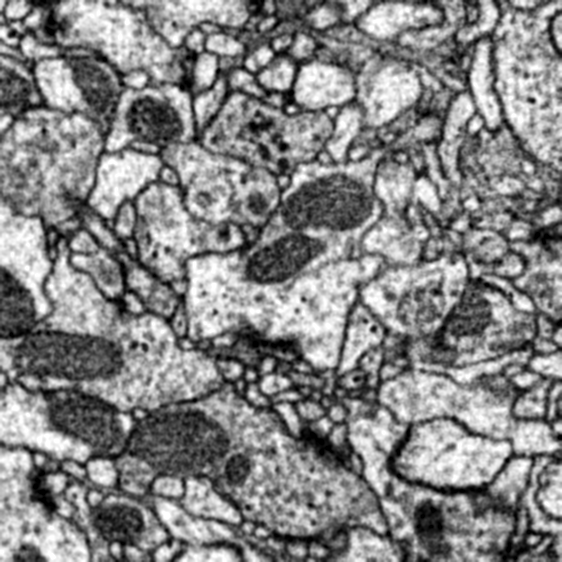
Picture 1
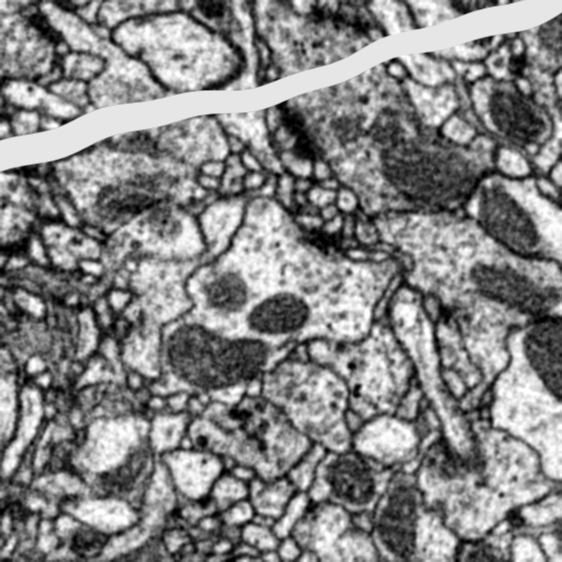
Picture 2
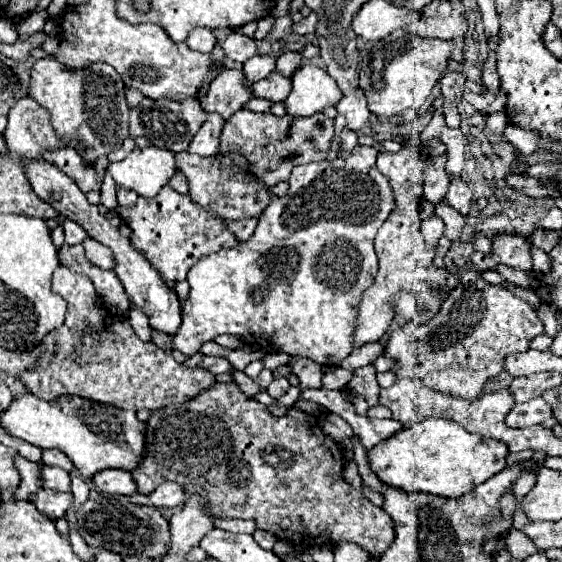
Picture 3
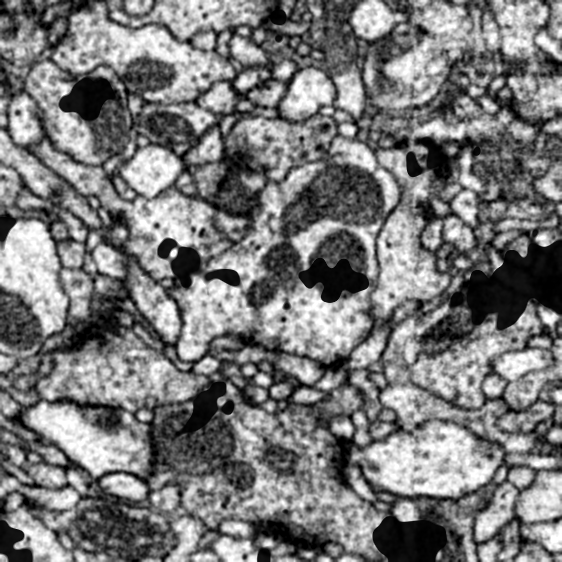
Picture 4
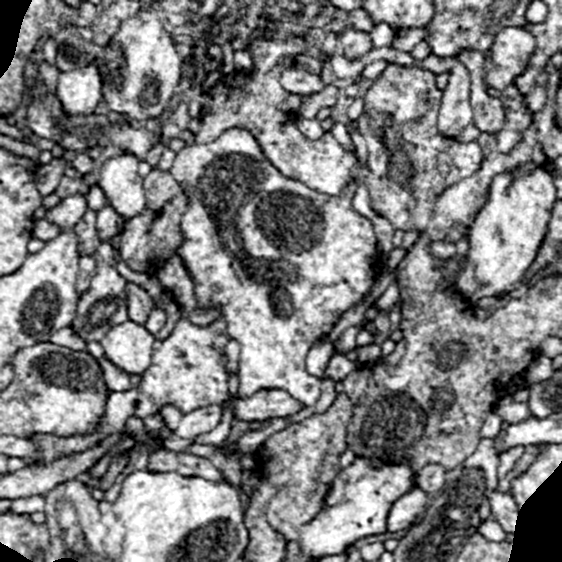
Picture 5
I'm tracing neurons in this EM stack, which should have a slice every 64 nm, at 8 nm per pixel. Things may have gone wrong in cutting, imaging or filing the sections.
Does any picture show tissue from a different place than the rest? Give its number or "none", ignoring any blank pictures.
none

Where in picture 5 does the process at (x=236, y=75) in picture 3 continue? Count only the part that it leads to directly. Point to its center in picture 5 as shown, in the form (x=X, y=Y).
(x=88, y=265)

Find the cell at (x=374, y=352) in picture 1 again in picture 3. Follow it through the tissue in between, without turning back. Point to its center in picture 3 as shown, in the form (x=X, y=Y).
(x=364, y=381)

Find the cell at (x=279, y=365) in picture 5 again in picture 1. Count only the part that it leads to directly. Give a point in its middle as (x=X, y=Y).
(x=297, y=284)

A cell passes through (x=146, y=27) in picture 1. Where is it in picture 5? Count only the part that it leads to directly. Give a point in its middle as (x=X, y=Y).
(x=32, y=304)

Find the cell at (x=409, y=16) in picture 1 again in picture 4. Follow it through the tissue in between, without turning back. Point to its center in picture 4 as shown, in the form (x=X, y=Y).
(x=372, y=19)

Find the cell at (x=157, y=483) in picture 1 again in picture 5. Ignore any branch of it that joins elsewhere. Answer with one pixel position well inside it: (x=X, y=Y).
(x=431, y=478)

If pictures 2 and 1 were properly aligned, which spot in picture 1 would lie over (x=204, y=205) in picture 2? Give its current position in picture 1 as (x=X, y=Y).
(x=386, y=339)

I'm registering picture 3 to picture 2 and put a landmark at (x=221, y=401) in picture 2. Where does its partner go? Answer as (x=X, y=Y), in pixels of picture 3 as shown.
(x=311, y=164)

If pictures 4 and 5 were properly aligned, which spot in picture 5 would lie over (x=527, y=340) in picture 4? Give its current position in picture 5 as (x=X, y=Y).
(x=438, y=83)

